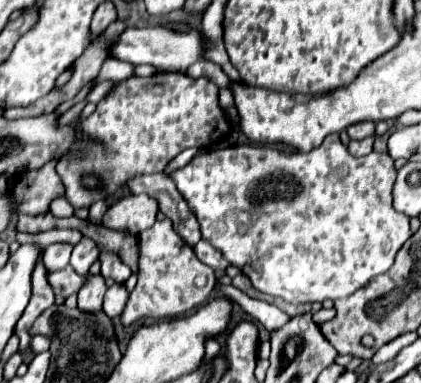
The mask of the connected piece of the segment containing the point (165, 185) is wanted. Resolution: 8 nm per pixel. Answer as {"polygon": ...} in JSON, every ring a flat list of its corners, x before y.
{"polygon":[[152,173,152,175,142,175,134,177,128,181,128,187,132,193,140,195,146,193,154,197,160,203,160,211,172,219,172,225,176,233,194,247,194,243,200,241,200,231,198,231,198,221,194,219,194,211,190,211,188,203,178,195,178,189,174,187,174,181,164,175,164,173]]}

